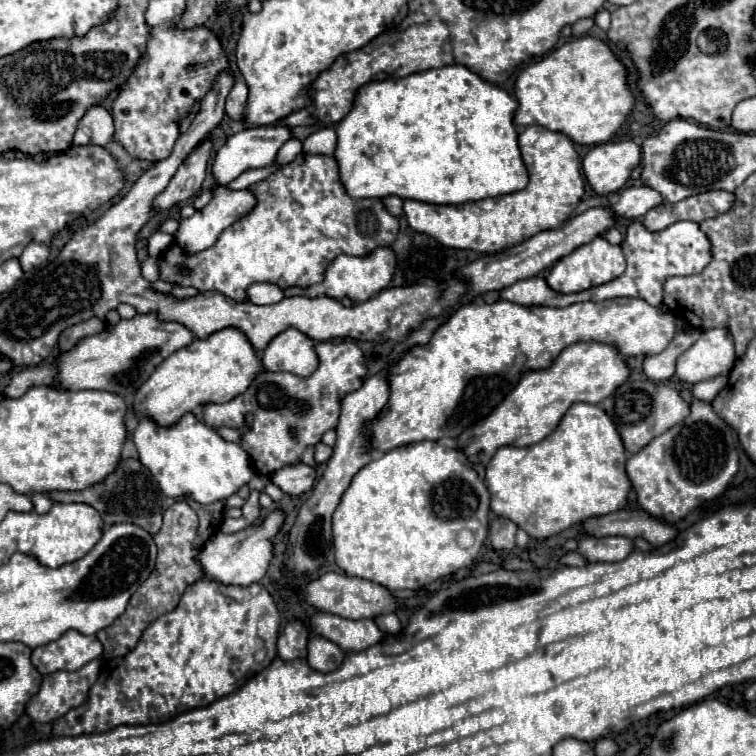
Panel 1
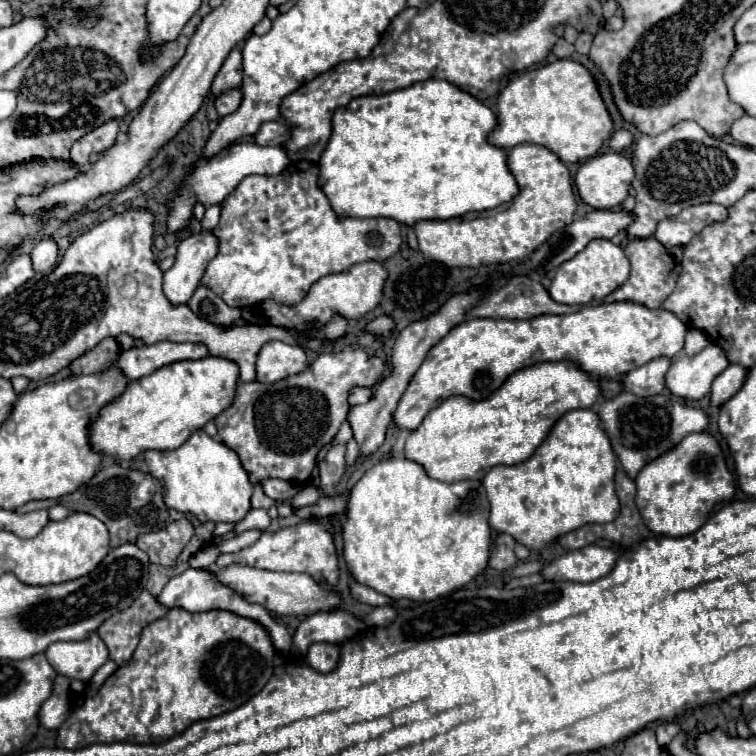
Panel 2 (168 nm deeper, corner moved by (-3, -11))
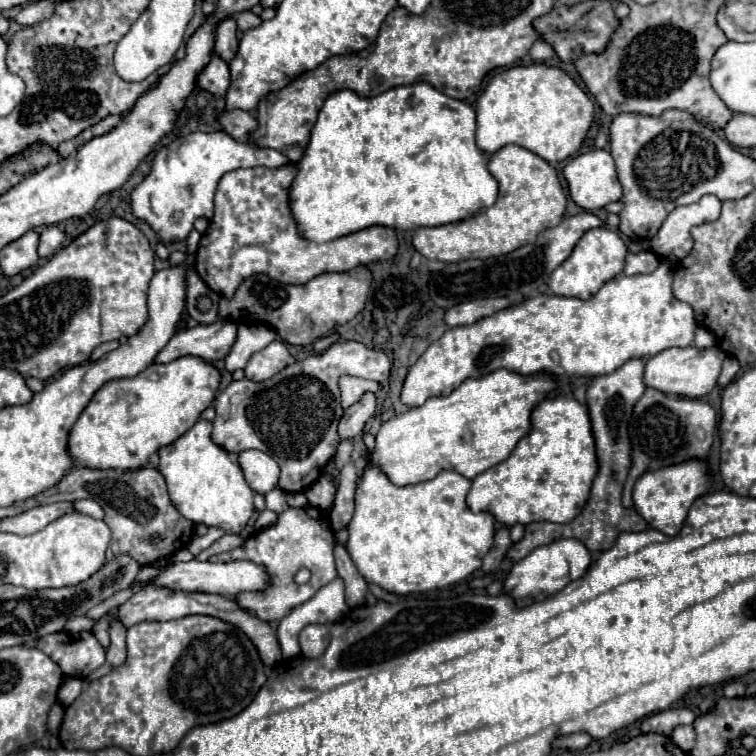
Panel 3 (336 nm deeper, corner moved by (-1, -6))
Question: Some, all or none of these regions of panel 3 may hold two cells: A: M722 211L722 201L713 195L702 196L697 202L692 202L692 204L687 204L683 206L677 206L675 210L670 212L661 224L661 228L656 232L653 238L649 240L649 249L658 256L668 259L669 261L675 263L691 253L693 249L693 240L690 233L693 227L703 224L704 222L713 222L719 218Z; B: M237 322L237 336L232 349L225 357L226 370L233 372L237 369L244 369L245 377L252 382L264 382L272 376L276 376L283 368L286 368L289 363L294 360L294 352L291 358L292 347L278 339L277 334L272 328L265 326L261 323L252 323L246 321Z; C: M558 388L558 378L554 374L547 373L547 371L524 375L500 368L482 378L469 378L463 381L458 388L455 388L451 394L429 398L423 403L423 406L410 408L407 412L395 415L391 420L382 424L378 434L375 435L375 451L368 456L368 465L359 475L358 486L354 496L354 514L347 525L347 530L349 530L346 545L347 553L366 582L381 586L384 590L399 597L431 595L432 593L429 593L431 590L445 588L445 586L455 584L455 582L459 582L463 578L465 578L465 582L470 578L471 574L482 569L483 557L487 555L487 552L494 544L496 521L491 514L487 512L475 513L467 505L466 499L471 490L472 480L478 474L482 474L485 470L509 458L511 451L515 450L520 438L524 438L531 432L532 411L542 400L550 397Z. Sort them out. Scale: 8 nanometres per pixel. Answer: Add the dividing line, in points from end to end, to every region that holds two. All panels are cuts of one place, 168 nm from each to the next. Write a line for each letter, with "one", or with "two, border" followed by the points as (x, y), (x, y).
A: one
B: two, border (277, 339), (273, 339), (253, 353), (244, 365), (244, 369)
C: two, border (368, 465), (379, 466), (397, 485), (429, 479), (441, 469), (456, 471), (471, 480)

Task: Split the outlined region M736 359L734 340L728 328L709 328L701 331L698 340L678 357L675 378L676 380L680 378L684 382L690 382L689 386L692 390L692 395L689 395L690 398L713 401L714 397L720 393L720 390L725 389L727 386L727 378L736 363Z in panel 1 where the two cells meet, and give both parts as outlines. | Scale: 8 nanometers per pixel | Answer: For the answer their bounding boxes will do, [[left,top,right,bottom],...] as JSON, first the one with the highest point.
[[675,328,736,387],[689,375,729,401]]

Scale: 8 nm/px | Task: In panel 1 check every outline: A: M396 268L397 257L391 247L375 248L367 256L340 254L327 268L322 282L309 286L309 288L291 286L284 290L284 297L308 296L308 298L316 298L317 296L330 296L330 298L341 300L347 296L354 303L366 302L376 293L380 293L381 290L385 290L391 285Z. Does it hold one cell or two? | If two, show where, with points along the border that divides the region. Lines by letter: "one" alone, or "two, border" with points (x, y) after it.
A: one

